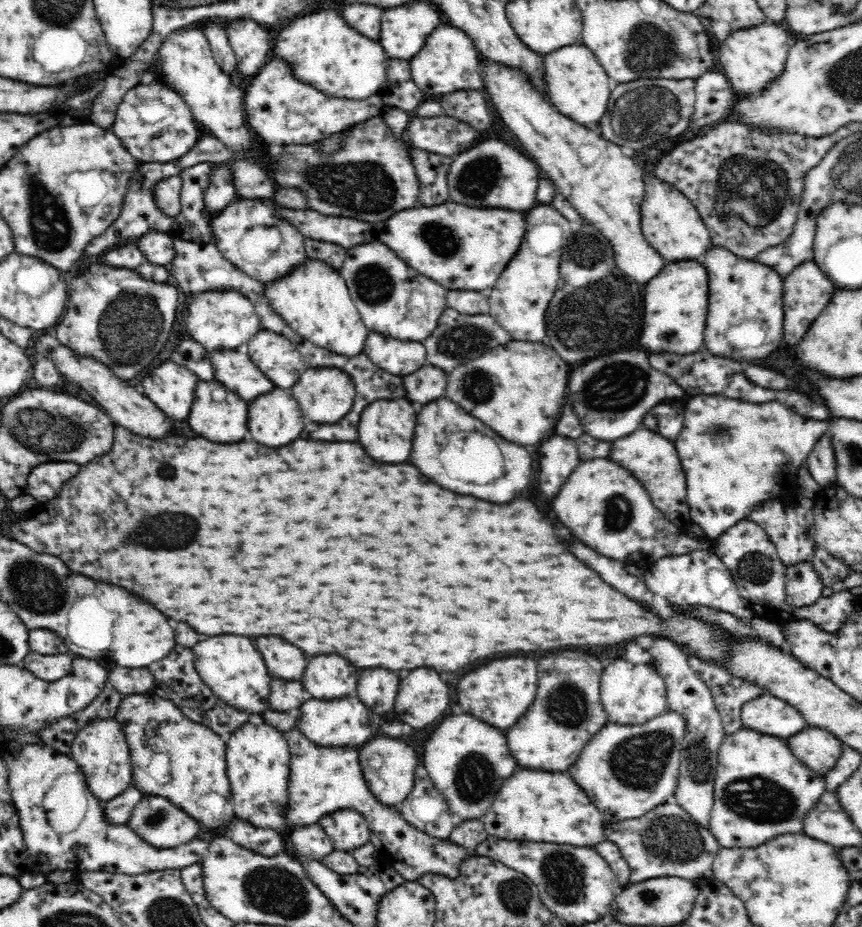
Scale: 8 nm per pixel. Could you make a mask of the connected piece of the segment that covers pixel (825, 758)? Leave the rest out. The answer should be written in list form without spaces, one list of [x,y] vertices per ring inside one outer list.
[[[808,726],[789,736],[787,745],[804,766],[824,778],[840,758],[844,743],[829,730]]]

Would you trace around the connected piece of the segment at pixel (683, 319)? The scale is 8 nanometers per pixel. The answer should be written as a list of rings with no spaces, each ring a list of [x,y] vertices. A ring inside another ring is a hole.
[[[697,260],[667,262],[644,288],[644,330],[640,344],[648,353],[688,355],[697,352],[704,342],[710,284],[706,267]]]

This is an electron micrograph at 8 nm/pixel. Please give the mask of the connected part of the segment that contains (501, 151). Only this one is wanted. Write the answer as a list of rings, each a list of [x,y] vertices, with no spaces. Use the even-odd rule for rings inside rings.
[[[481,140],[454,158],[448,169],[447,187],[451,201],[472,208],[505,208],[526,214],[539,204],[536,190],[541,175],[539,166],[527,154],[512,150],[500,140]]]

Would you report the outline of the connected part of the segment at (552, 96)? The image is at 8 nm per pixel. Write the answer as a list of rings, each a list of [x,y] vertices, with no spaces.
[[[584,44],[563,46],[543,55],[543,79],[548,85],[548,101],[557,111],[574,122],[586,126],[598,125],[606,112],[610,98],[610,77]]]

